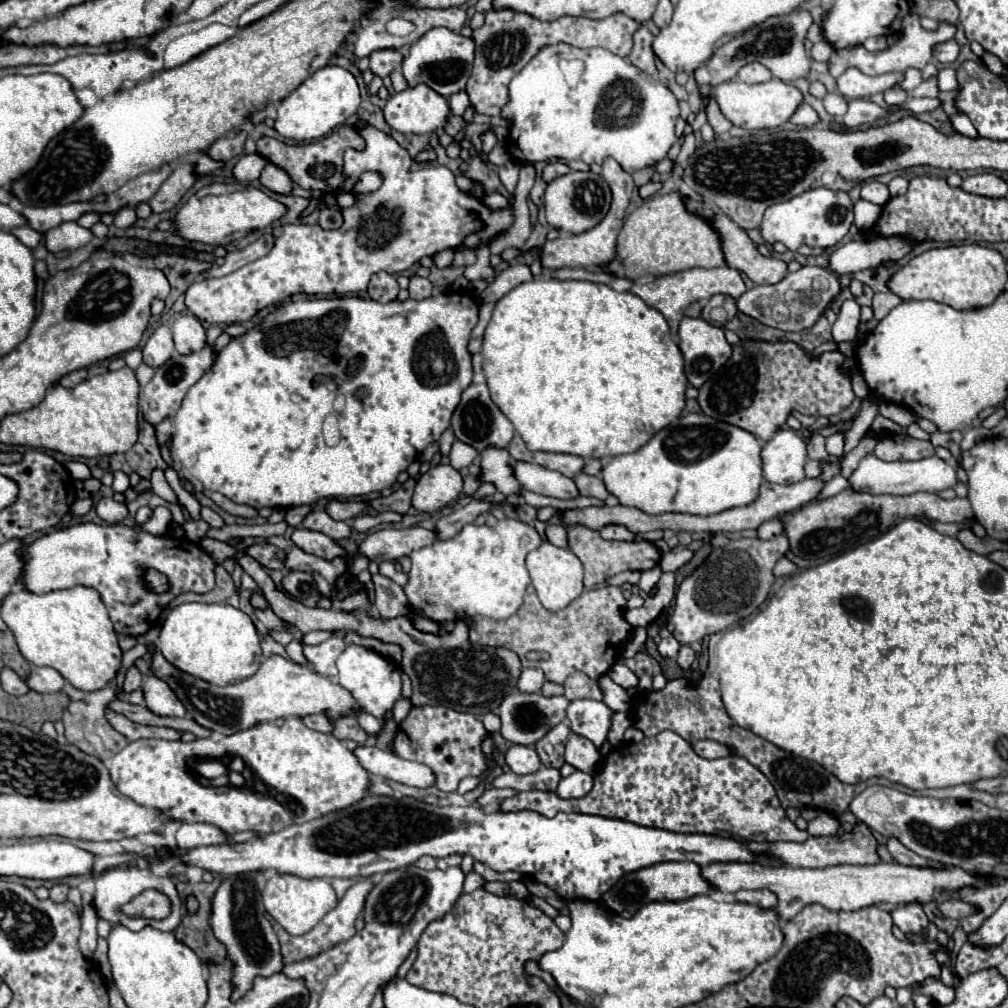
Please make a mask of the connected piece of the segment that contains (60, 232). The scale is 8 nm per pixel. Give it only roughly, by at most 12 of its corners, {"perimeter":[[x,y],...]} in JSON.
{"perimeter":[[62,222],[44,234],[50,252],[88,244],[94,234],[76,222]]}

